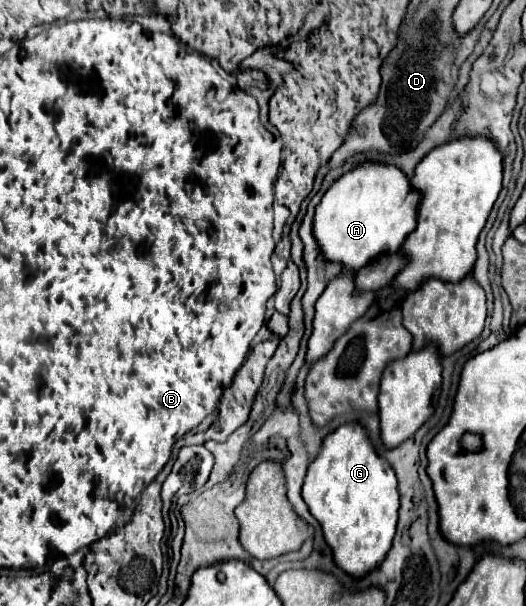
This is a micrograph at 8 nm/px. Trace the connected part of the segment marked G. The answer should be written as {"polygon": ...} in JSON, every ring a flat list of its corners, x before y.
{"polygon":[[343,425,325,437,319,455,315,457,315,461,309,463,303,483,303,499,309,507,309,513,319,521,325,541,333,551,333,561,343,573,353,579,361,579,371,569,377,569,383,563,397,531,397,479,391,465,375,453,367,439,367,433,359,425]]}

